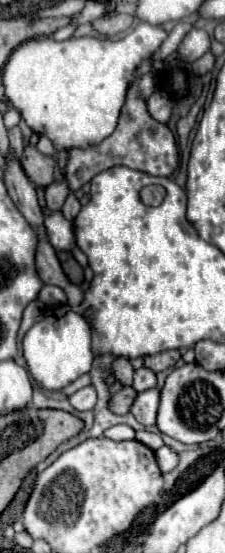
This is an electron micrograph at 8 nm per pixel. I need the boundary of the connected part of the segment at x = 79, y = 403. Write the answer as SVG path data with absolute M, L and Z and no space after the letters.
M85 386L81 390L77 390L73 396L69 396L69 402L75 410L93 410L95 402L97 402L97 394L93 386Z

